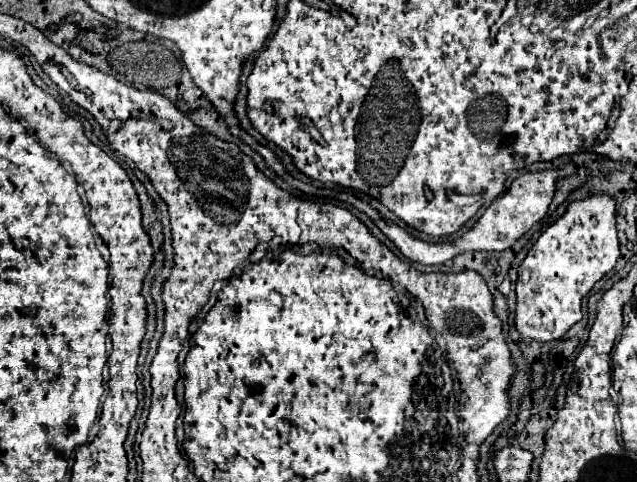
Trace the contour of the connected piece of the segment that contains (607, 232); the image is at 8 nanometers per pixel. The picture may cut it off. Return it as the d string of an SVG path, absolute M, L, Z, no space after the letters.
M591 195L571 203L567 213L539 235L519 267L515 285L515 325L519 333L543 343L561 339L583 319L581 299L615 267L617 259L619 239L615 227L615 201L607 195Z

